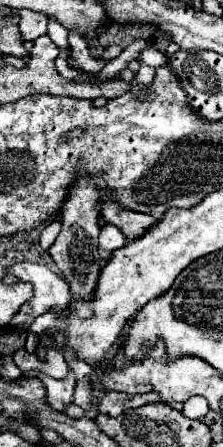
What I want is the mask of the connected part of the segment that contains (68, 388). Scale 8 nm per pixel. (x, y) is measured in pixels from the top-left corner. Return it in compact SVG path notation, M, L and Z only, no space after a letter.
M37 371L26 372L25 376L40 378L44 387L46 387L46 391L48 391L46 399L54 409L62 411L64 405L72 403L72 393L74 393L74 383L76 383L72 371L68 373L66 379L55 379Z

